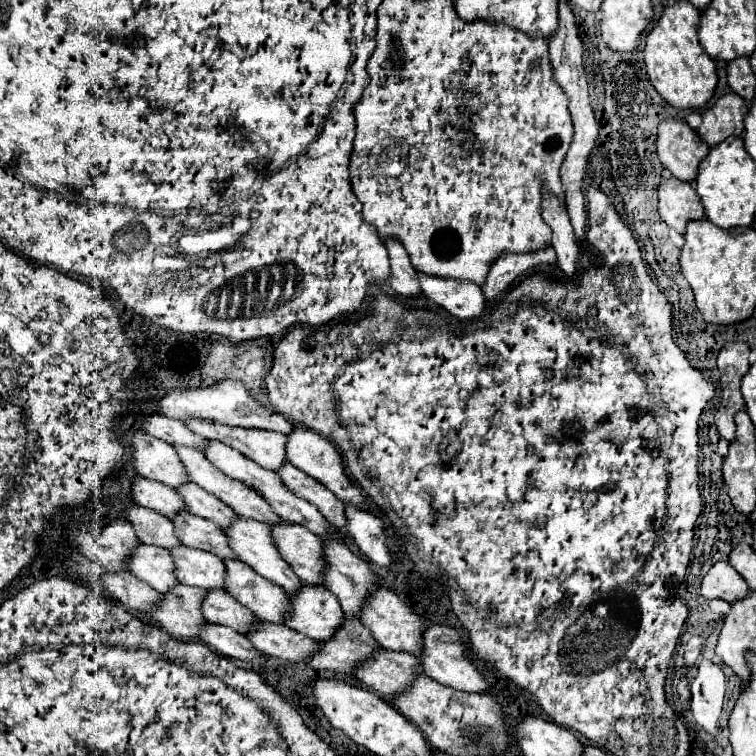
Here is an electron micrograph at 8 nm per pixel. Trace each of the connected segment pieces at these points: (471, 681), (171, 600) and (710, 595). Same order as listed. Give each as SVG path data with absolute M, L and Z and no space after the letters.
M431 625L427 631L425 631L425 653L419 657L419 661L423 663L423 669L425 669L425 675L443 683L443 685L449 685L453 689L461 689L461 691L471 691L471 693L485 693L491 683L485 679L483 671L471 661L469 653L467 653L467 647L463 645L459 633L453 629L453 627L447 627L447 625Z
M177 585L171 593L165 595L161 605L151 613L151 619L157 621L171 637L175 639L195 639L205 625L201 605L207 597L207 591L195 589L189 585Z
M727 561L715 563L701 583L701 595L705 599L723 599L727 603L743 599L747 591L747 583Z

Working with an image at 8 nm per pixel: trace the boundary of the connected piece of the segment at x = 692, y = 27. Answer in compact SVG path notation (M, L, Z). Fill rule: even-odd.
M677 1L663 11L655 29L647 35L645 65L657 93L675 109L705 107L717 87L715 61L705 53L697 39L701 11L687 1Z

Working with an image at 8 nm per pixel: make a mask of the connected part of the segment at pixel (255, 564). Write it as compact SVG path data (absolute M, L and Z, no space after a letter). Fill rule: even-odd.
M239 517L235 521L235 525L231 525L231 529L225 531L229 541L231 541L231 549L235 549L235 553L239 555L239 559L243 563L247 563L255 573L259 573L261 577L273 581L275 585L283 587L287 591L287 595L295 595L301 589L301 579L295 575L295 571L291 569L291 565L287 561L283 561L283 557L279 555L273 535L271 535L271 527L259 523L259 521L251 521L245 517Z

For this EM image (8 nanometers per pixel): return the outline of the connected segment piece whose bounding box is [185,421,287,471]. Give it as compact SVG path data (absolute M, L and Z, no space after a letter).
M185 421L185 425L207 439L221 441L237 449L263 469L279 471L287 461L287 437L281 433L263 429L231 429L227 425L211 425L211 421Z

